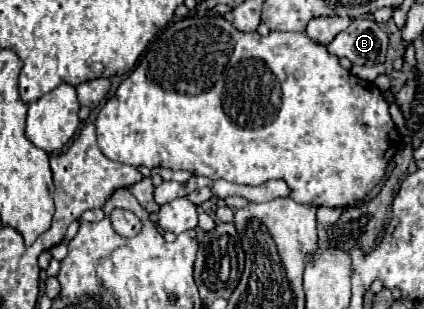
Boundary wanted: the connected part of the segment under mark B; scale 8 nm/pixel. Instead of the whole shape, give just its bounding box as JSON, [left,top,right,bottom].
[327,18,387,66]

